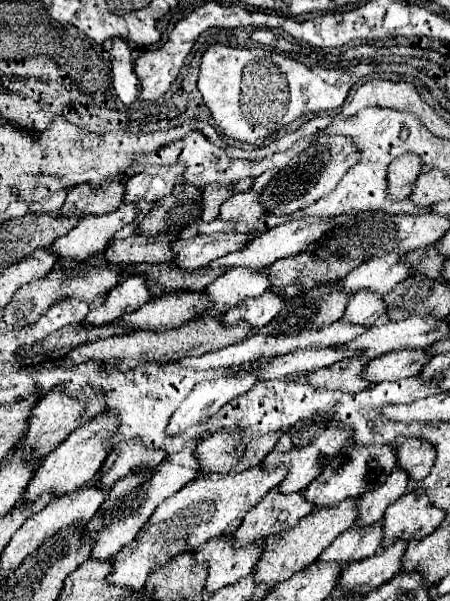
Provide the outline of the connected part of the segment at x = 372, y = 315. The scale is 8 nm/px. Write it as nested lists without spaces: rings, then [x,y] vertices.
[[[358,292],[348,302],[340,320],[346,320],[350,324],[366,324],[366,328],[372,328],[376,320],[384,314],[384,310],[386,310],[384,300],[370,292]]]

